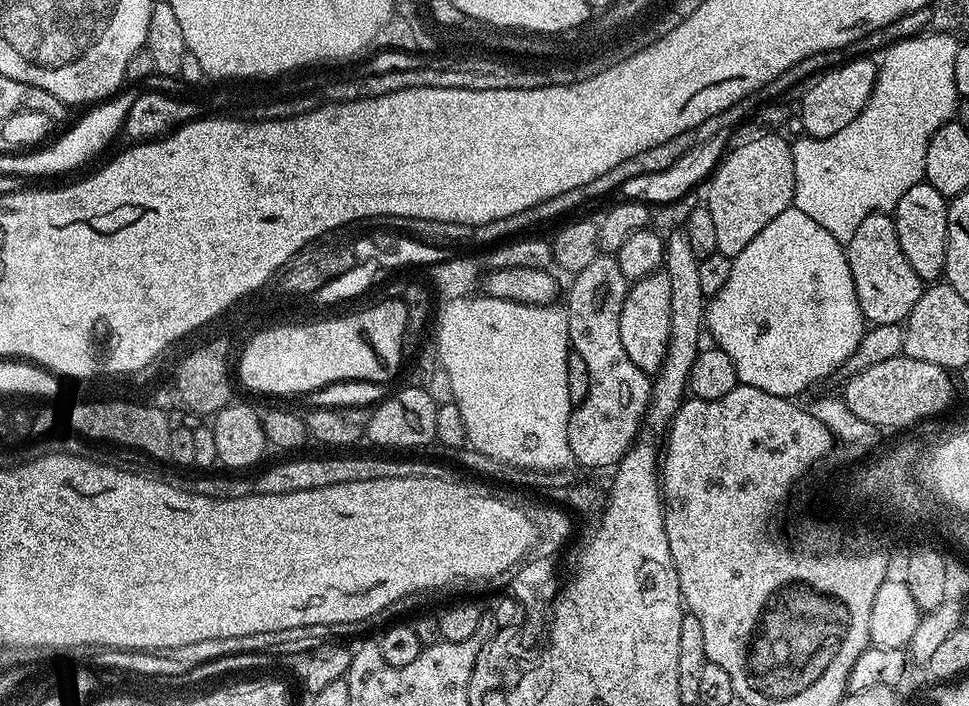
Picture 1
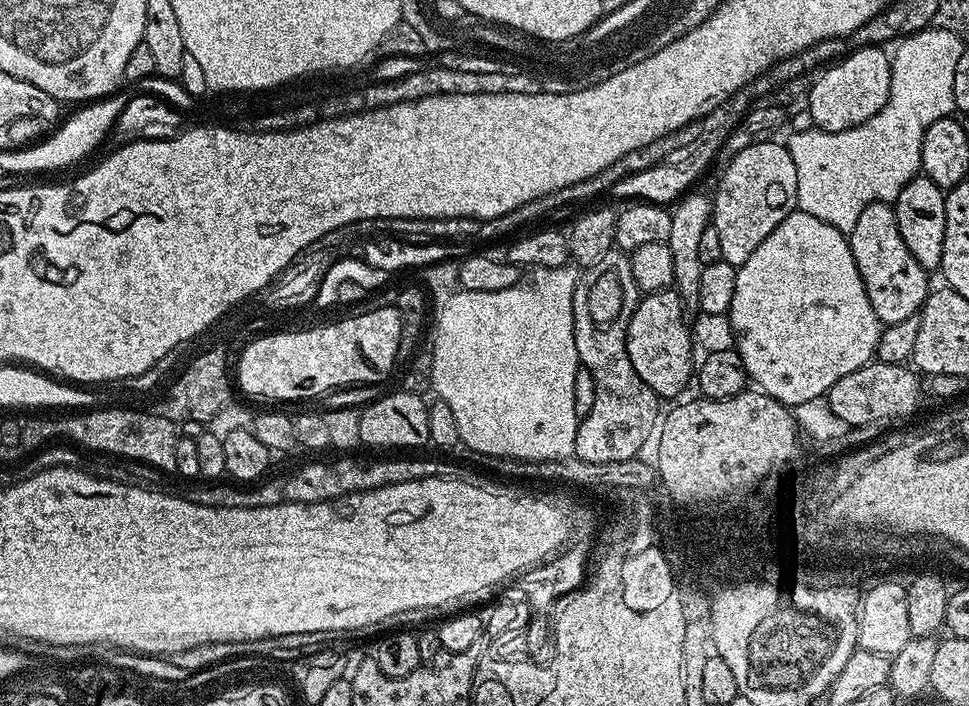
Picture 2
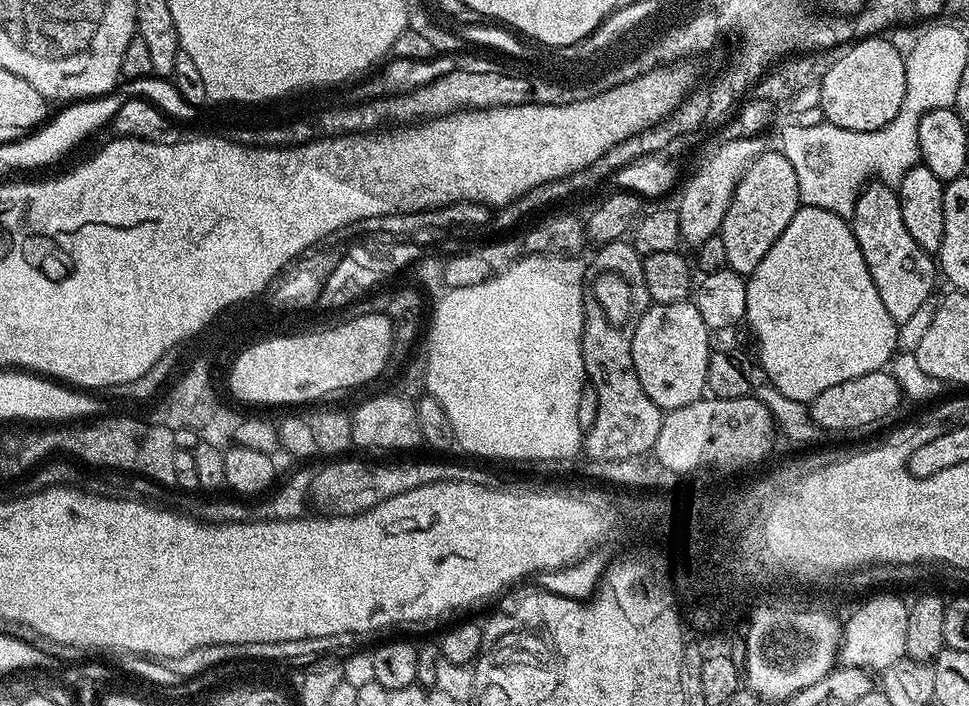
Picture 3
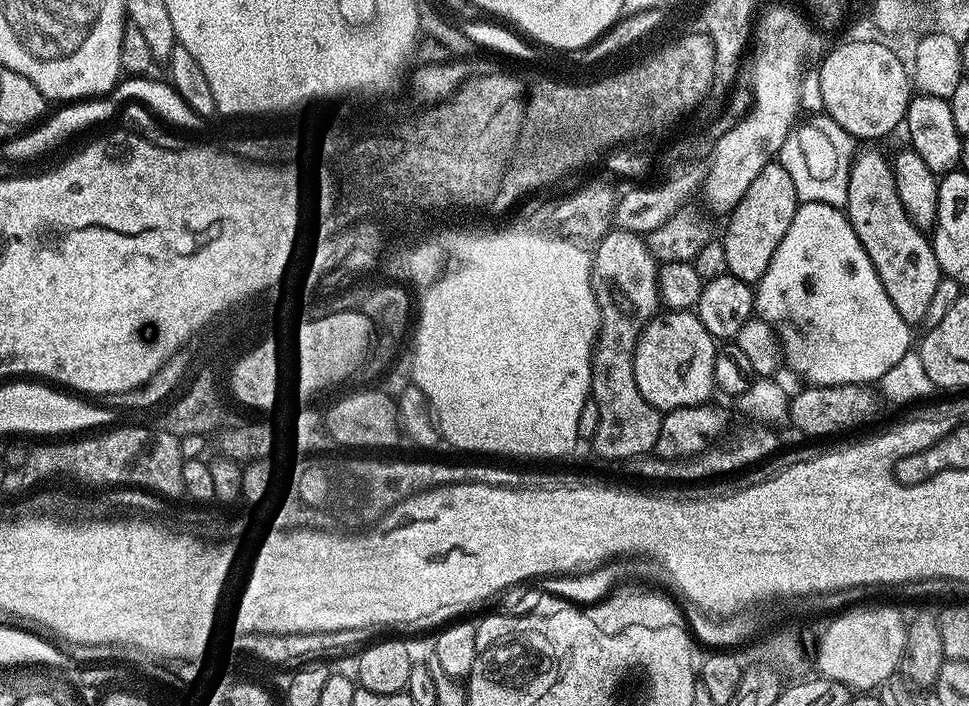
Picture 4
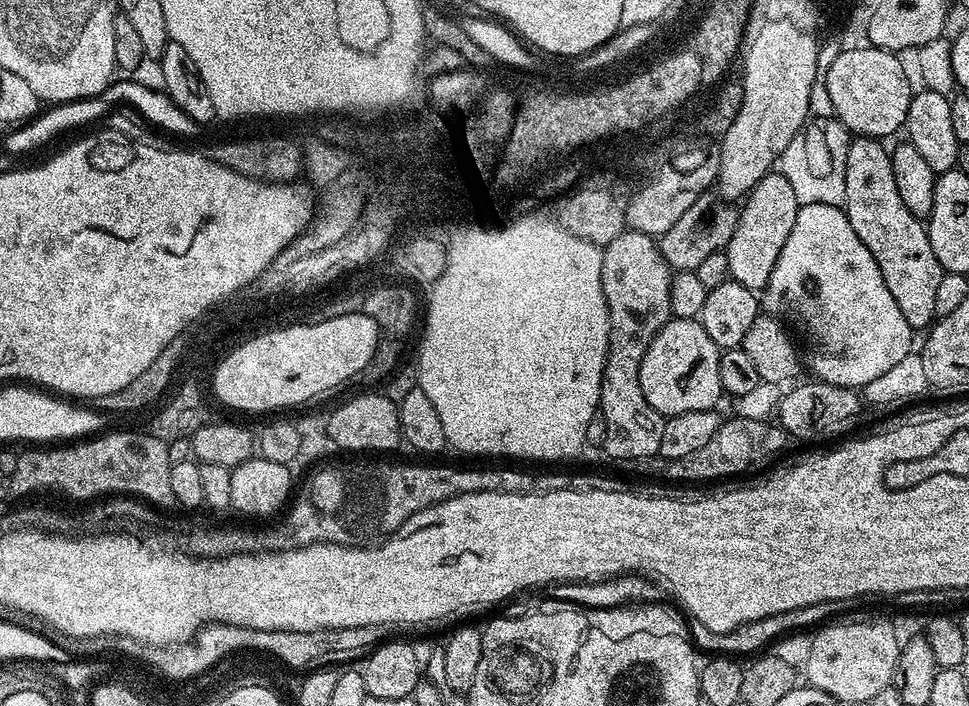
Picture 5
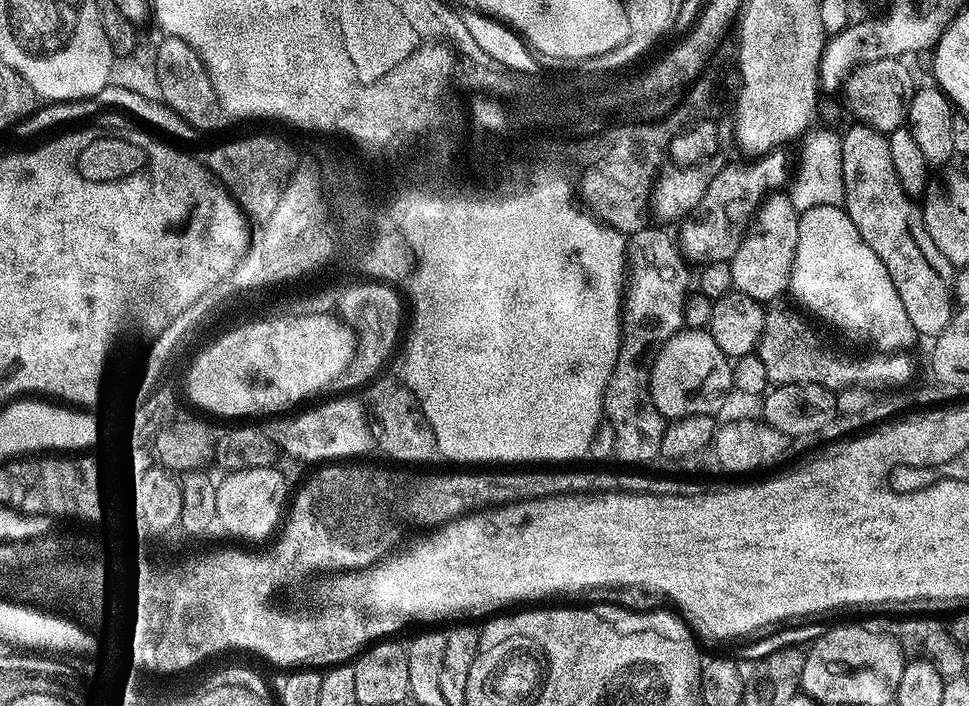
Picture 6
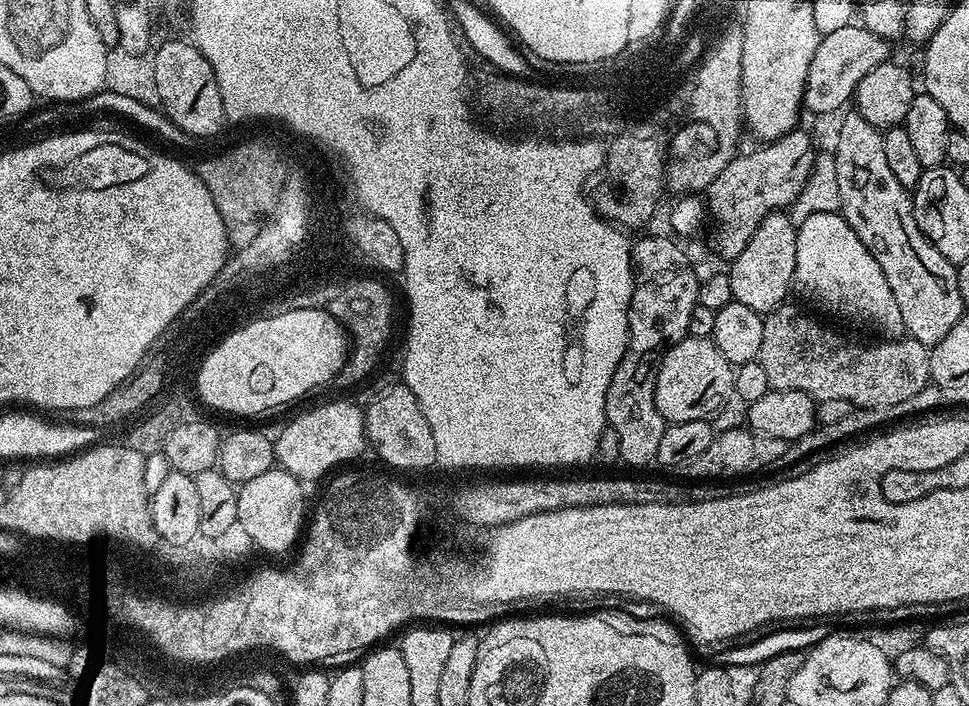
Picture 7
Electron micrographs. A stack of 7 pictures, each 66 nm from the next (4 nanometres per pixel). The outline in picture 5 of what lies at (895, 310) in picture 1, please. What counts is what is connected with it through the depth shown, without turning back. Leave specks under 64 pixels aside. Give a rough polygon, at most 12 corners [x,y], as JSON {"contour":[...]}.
{"contour":[[849,143],[842,207],[912,329],[945,270],[889,149]]}

